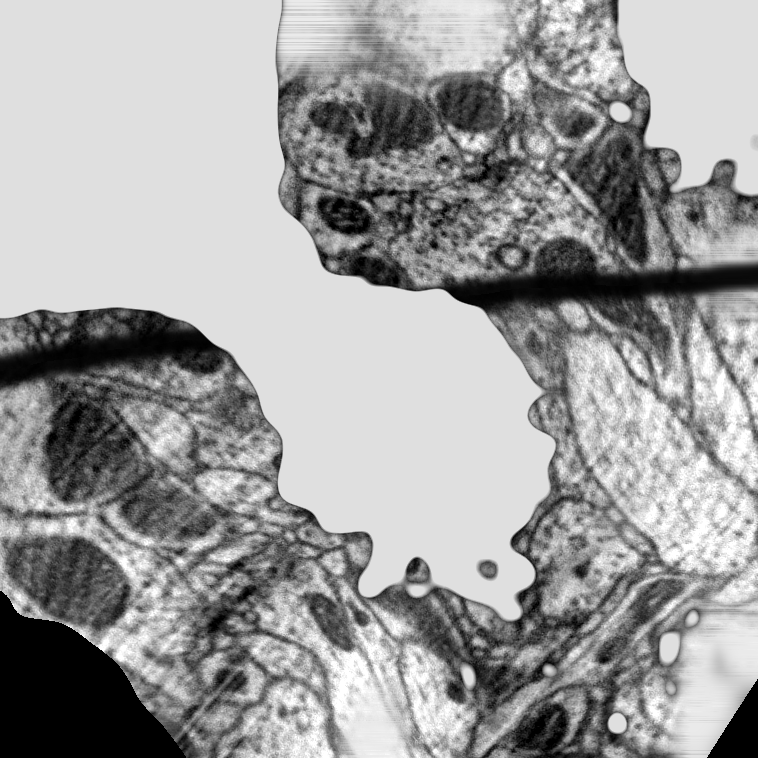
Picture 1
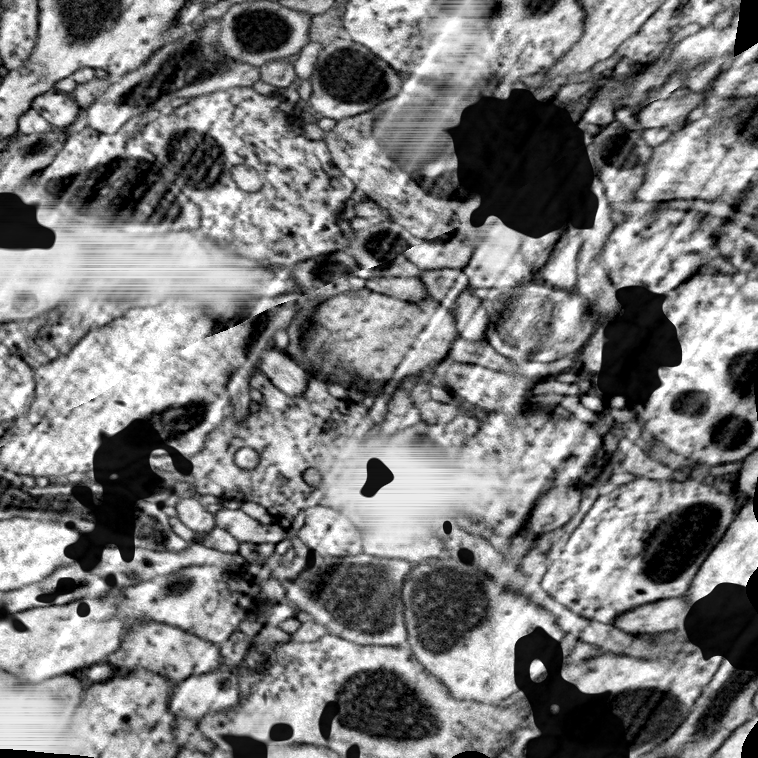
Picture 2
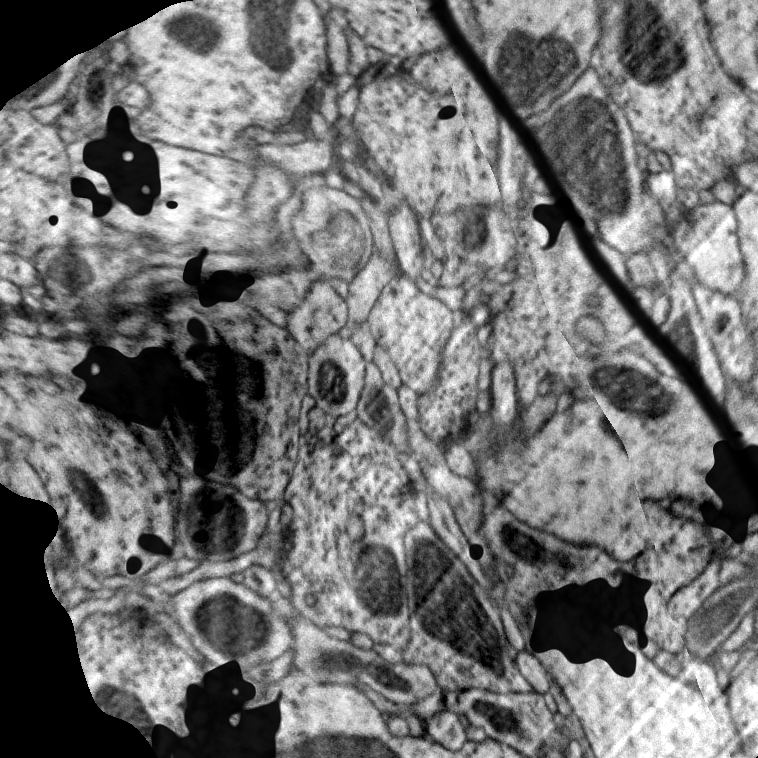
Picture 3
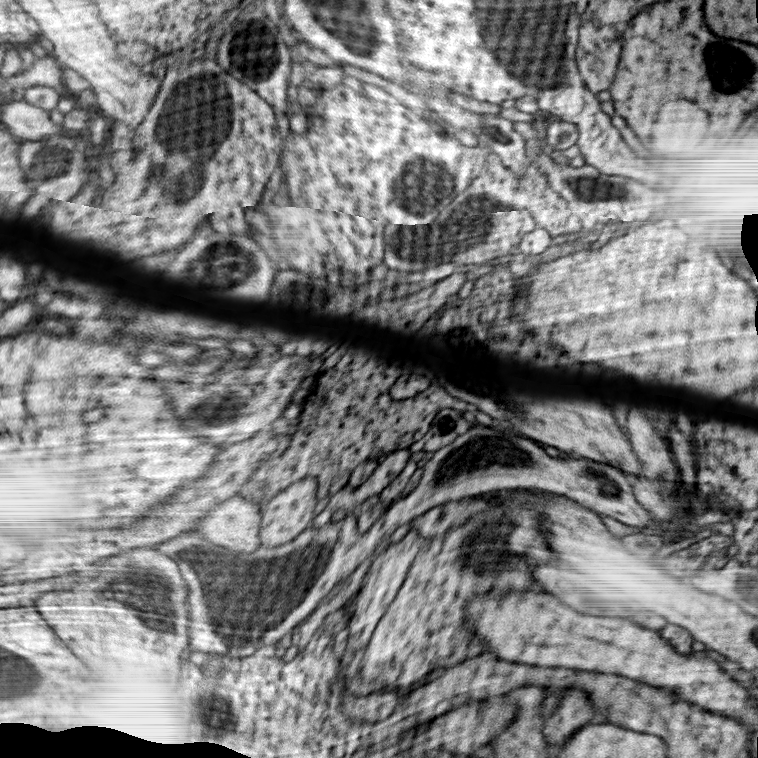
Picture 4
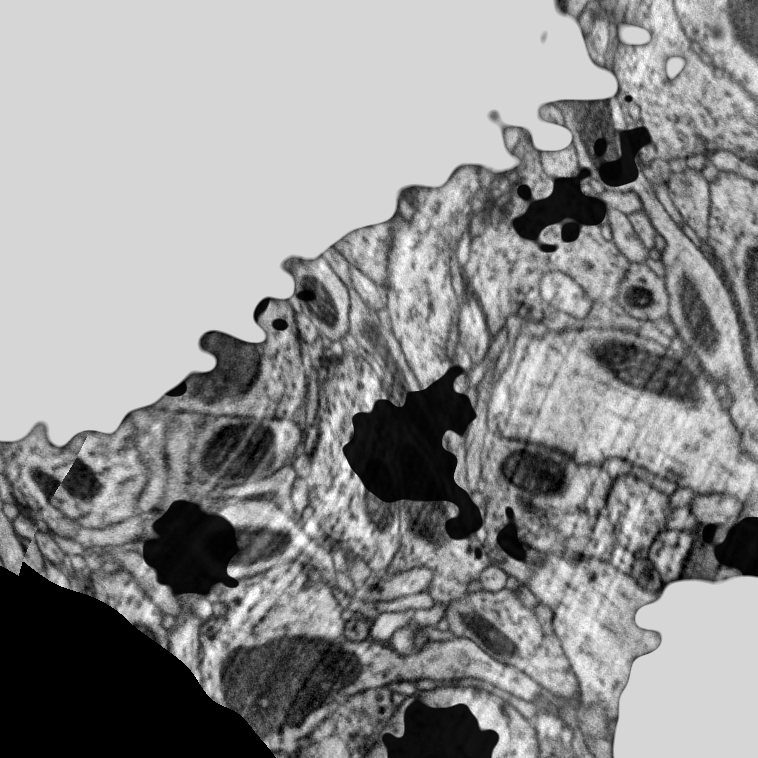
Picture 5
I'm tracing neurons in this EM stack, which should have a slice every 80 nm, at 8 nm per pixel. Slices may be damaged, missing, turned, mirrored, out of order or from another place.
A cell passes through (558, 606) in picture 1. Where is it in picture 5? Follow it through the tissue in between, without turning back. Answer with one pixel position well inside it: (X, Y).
(638, 513)

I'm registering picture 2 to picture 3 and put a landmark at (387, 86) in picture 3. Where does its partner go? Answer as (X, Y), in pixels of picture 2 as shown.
(592, 465)

